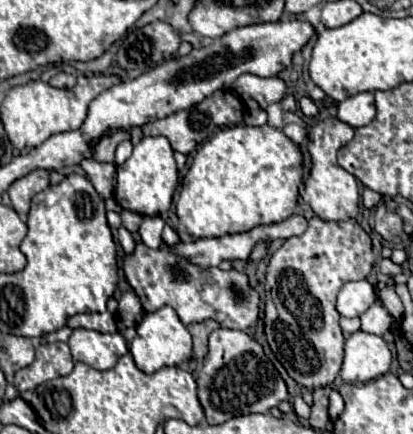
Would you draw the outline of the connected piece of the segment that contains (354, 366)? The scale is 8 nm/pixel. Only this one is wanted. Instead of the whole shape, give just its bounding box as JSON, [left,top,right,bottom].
[340,333,392,383]

